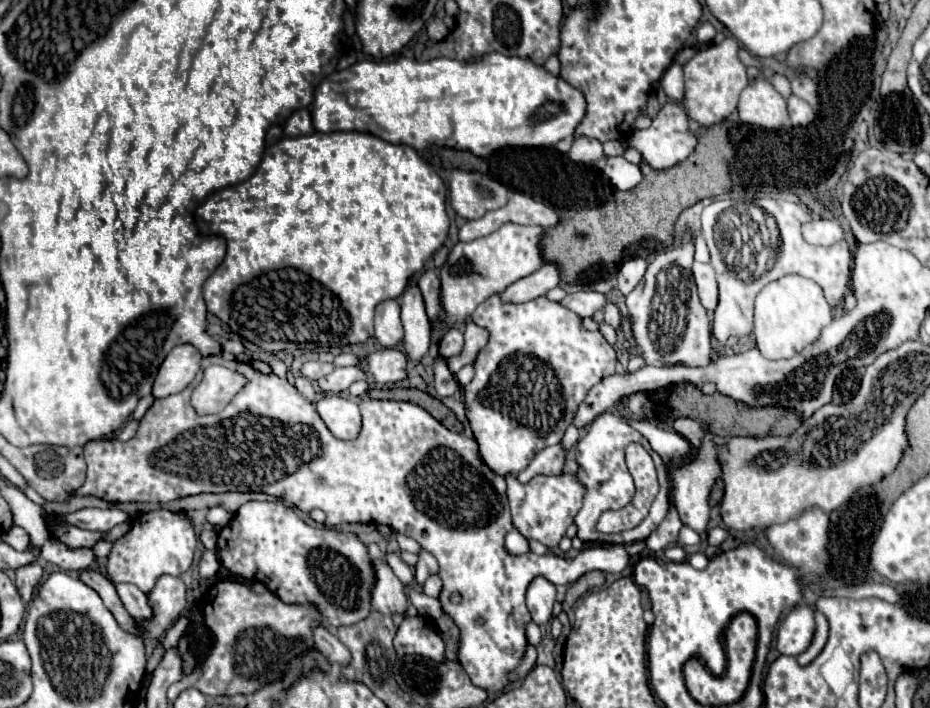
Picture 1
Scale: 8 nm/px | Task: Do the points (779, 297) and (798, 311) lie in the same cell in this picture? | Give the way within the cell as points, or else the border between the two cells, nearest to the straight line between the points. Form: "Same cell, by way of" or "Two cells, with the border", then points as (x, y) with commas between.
Same cell, by way of (789, 305)

